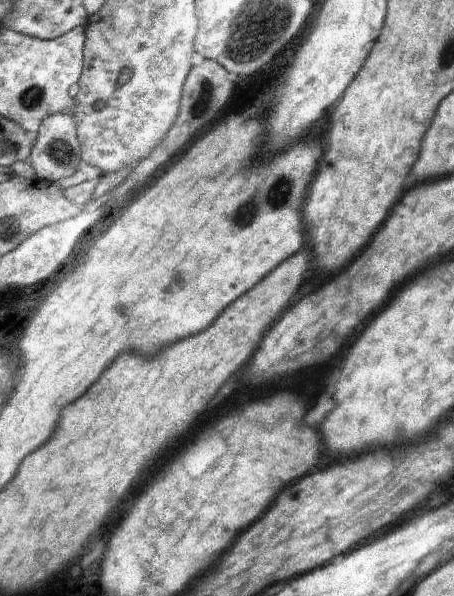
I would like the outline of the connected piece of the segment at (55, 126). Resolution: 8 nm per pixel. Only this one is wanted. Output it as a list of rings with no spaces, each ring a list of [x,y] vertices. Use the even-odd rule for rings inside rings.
[[[62,112],[61,115],[52,116],[42,124],[38,142],[27,162],[36,170],[38,177],[56,183],[62,178],[74,176],[79,169],[82,169],[83,155],[77,119],[70,112]]]

